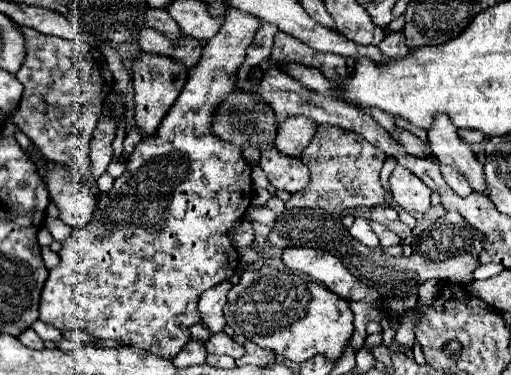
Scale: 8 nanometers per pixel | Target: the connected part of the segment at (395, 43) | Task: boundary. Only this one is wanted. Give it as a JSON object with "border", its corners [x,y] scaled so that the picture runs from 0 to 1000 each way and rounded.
{"border":[[[759,85],[755,101],[748,107],[748,117],[740,123],[748,133],[748,144],[767,160],[767,155],[783,155],[783,149],[798,149],[798,123],[791,117],[791,91],[787,85]]]}

